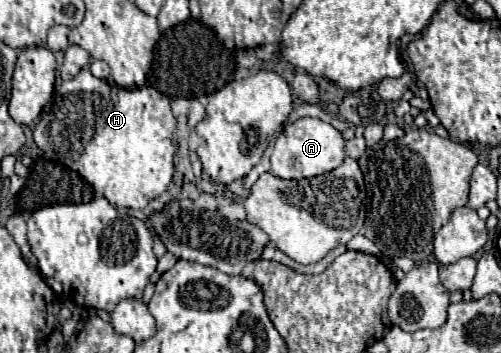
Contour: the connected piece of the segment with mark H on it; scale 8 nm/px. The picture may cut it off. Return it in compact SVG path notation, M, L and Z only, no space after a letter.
M82 68L74 80L60 84L54 98L54 108L56 110L46 110L36 124L34 142L42 150L44 158L78 172L110 204L116 204L118 208L144 210L148 202L160 196L172 182L176 152L172 134L176 130L176 118L172 116L170 100L156 88L122 88L108 84L106 80L98 80L90 74L88 68Z

